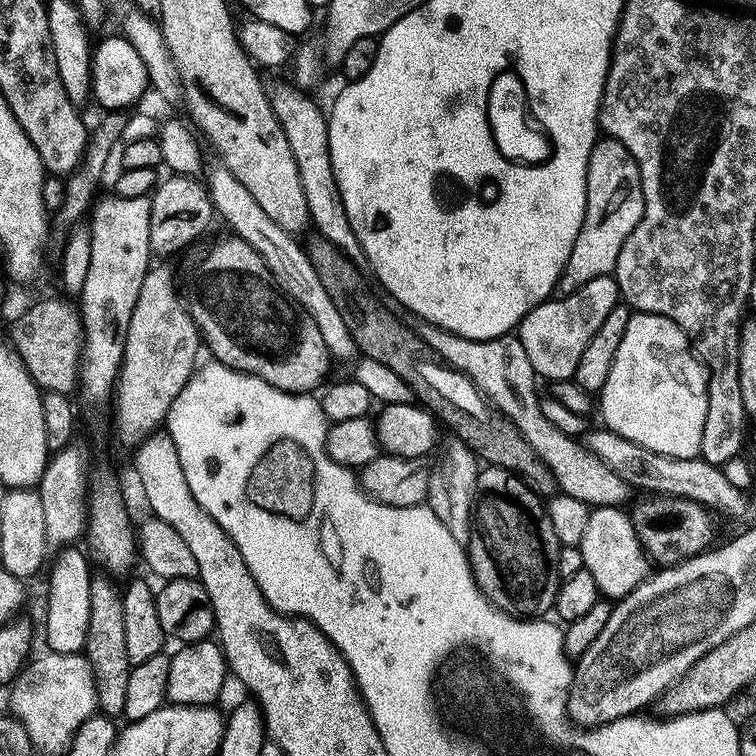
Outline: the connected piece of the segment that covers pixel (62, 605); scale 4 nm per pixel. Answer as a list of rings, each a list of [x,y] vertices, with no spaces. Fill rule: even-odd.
[[[69,546],[63,551],[59,553],[60,556],[57,558],[56,561],[52,564],[52,573],[48,576],[48,613],[44,616],[44,636],[46,639],[48,639],[48,645],[47,647],[51,649],[51,651],[57,652],[58,654],[70,654],[71,652],[80,652],[81,649],[84,647],[84,643],[86,642],[86,636],[87,636],[87,626],[89,625],[90,621],[90,586],[91,586],[91,580],[94,577],[93,570],[91,571],[88,569],[88,564],[90,565],[90,560],[87,555],[83,551],[82,553],[79,552],[79,547],[76,546]]]

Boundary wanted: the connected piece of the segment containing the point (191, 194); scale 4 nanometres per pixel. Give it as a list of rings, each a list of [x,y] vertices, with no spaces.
[[[175,174],[157,183],[150,199],[150,246],[157,257],[172,256],[188,248],[214,219],[214,209],[207,187],[197,177]]]

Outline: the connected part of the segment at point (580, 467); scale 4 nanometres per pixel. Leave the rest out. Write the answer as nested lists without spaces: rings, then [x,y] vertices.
[[[427,322],[419,325],[418,333],[429,353],[437,352],[441,357],[436,356],[445,365],[468,376],[488,404],[502,414],[503,419],[520,432],[522,438],[526,438],[526,442],[530,442],[534,454],[550,466],[556,487],[563,495],[601,508],[627,505],[628,483],[614,474],[614,470],[610,470],[610,466],[606,466],[606,462],[602,462],[602,458],[595,456],[579,439],[562,434],[562,430],[558,430],[558,426],[553,426],[546,419],[546,414],[542,414],[542,396],[536,393],[538,377],[534,366],[530,366],[530,358],[526,358],[526,349],[519,335],[505,334],[492,340],[471,340]]]

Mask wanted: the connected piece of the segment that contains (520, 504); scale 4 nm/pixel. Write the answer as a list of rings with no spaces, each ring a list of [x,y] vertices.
[[[485,467],[481,471],[479,478],[476,479],[476,489],[472,499],[472,525],[470,526],[470,538],[466,545],[468,554],[468,564],[472,568],[472,577],[480,592],[489,600],[500,612],[505,612],[508,616],[517,618],[540,618],[553,611],[556,603],[556,591],[560,589],[561,578],[558,574],[558,554],[561,544],[558,542],[558,534],[554,534],[554,526],[550,526],[550,518],[545,501],[536,493],[529,490],[527,484],[520,477],[515,476],[513,472],[507,472],[505,468]]]

